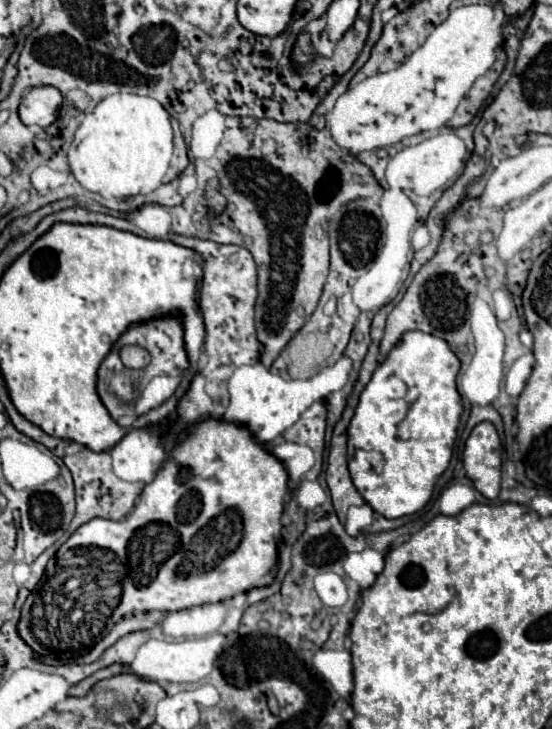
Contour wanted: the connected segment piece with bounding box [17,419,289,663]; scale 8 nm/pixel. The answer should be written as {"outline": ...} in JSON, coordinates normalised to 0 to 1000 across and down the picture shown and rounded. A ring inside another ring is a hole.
{"outline":[[[371,575],[364,578],[361,583],[353,586],[342,586],[339,588],[339,599],[321,608],[310,621],[306,621],[306,630],[295,635],[295,641],[288,643],[284,654],[263,665],[259,676],[255,676],[255,690],[248,690],[237,701],[237,706],[230,706],[226,712],[219,712],[216,717],[201,717],[194,712],[165,712],[161,717],[147,720],[100,759],[100,775],[92,778],[89,775],[89,783],[82,789],[82,797],[71,797],[63,811],[53,813],[53,819],[45,822],[45,830],[38,835],[38,846],[34,846],[34,855],[31,855],[31,868],[34,874],[74,901],[89,901],[103,909],[125,909],[125,907],[136,907],[150,898],[158,898],[201,863],[205,857],[216,852],[216,846],[230,844],[230,841],[241,841],[241,838],[328,838],[328,835],[342,835],[342,833],[357,833],[357,830],[371,830],[371,827],[397,827],[397,824],[408,824],[415,819],[426,819],[429,813],[440,813],[440,811],[451,811],[451,808],[462,808],[462,805],[473,805],[476,791],[487,789],[495,783],[495,778],[502,775],[502,737],[505,737],[505,726],[509,726],[509,704],[513,704],[513,684],[516,684],[516,676],[520,676],[520,660],[524,660],[524,652],[513,641],[513,635],[505,630],[498,630],[491,621],[484,621],[462,602],[458,597],[437,586],[437,583],[422,583],[422,580],[411,580],[411,578],[393,578],[393,575]],[[328,643],[342,643],[346,646],[346,657],[339,663],[328,663],[324,660],[324,649]],[[357,731],[361,731],[361,745],[357,745],[357,767],[346,767],[346,772],[368,772],[361,778],[324,778],[335,764],[346,759],[346,750],[357,739]],[[136,835],[147,835],[150,838],[150,855],[147,852],[129,852],[129,841]]]}

